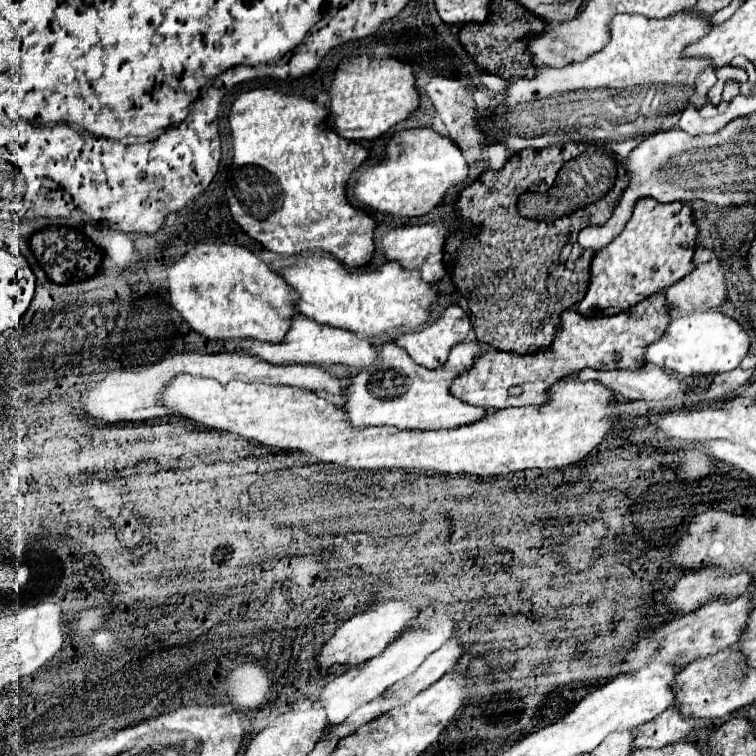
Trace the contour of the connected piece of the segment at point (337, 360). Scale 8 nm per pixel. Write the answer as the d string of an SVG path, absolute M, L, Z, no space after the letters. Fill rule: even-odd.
M296 316L292 320L292 328L284 344L262 344L258 340L242 340L240 350L252 352L254 356L260 356L270 364L316 364L316 366L344 364L352 368L366 368L378 360L378 348L370 340L360 338L344 328L318 324L316 320L310 320L306 316Z

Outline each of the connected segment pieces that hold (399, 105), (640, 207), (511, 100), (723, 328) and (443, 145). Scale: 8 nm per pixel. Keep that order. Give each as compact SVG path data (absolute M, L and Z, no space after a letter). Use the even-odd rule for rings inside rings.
M346 58L336 70L330 96L330 122L336 126L334 130L348 140L376 140L394 124L414 116L420 106L420 94L416 90L412 68L394 58Z
M652 198L638 200L630 222L620 236L596 252L590 270L590 286L584 300L578 304L578 312L584 316L628 312L648 296L670 288L694 270L692 256L696 250L696 238L698 226L694 224L694 210L690 204L660 204Z
M682 10L682 12L676 12L674 16L668 16L668 18L662 18L662 20L654 20L654 18L646 18L646 16L638 16L638 14L618 14L614 16L612 24L610 24L610 34L612 34L612 40L610 44L590 56L588 60L580 62L580 64L568 64L566 68L548 68L548 66L536 66L536 76L534 78L522 78L514 84L508 86L508 90L504 92L506 100L508 100L508 114L506 118L500 116L502 122L506 122L506 132L510 132L508 138L504 138L504 144L510 146L512 150L524 150L524 148L548 148L548 146L554 146L554 144L566 144L566 142L584 142L584 144L606 144L606 142L624 142L624 140L634 140L634 138L646 138L654 132L660 130L660 124L664 122L664 118L676 114L676 112L682 112L688 104L696 104L696 106L702 106L706 104L708 100L708 90L716 84L716 68L710 60L706 58L688 58L684 56L684 48L696 40L700 40L702 36L706 36L708 32L712 30L712 24L706 16L702 14L696 14L696 12L688 12L688 10Z
M718 310L696 312L686 318L674 318L670 322L660 342L648 346L646 364L656 364L660 368L674 370L680 376L720 374L738 368L744 356L748 354L748 348L750 348L750 336L734 318Z
M416 128L416 130L406 130L406 132L398 132L388 140L388 152L386 152L386 160L382 164L368 164L364 166L364 172L360 176L360 180L354 186L354 194L356 194L356 204L376 210L380 214L392 214L392 216L424 216L428 214L432 208L440 206L446 192L456 186L462 184L468 178L468 162L462 156L460 148L454 144L454 140L450 140L448 136L438 134L432 128Z

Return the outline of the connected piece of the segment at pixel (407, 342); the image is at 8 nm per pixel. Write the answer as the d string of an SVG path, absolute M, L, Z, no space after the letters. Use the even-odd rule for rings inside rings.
M454 304L446 308L440 320L420 326L420 332L402 334L396 344L404 348L416 364L434 370L448 360L448 354L456 344L470 338L470 332L472 324L468 312Z

